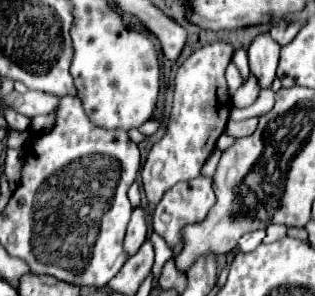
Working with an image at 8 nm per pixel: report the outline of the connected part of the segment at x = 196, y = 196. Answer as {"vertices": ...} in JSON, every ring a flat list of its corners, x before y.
{"vertices":[[206,175,178,183,176,187,164,193,162,201,156,205,152,227,170,245,174,257,176,253,180,253,180,229,184,229,184,225,190,225,190,223,200,223,208,215,208,209,212,209,214,203,216,203,216,197,212,189,212,177,206,177]]}

